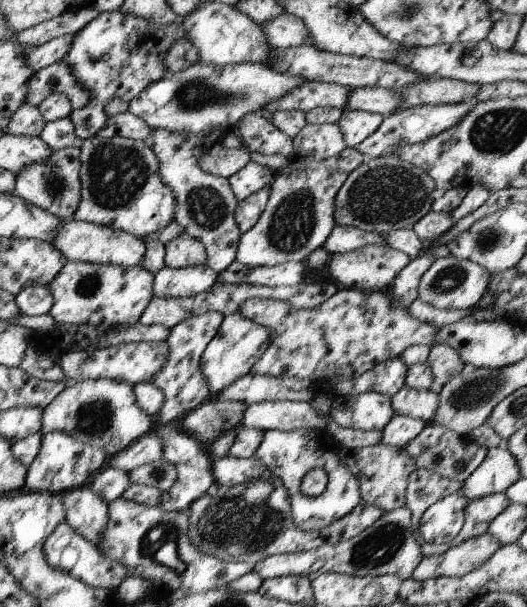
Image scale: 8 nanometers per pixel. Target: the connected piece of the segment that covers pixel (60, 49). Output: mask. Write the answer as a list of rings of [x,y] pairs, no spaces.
[[[72,34],[52,38],[48,42],[44,42],[44,44],[38,44],[38,46],[22,44],[24,64],[30,70],[38,72],[41,68],[46,68],[46,66],[64,59],[68,48],[70,48],[70,42],[72,42]]]

